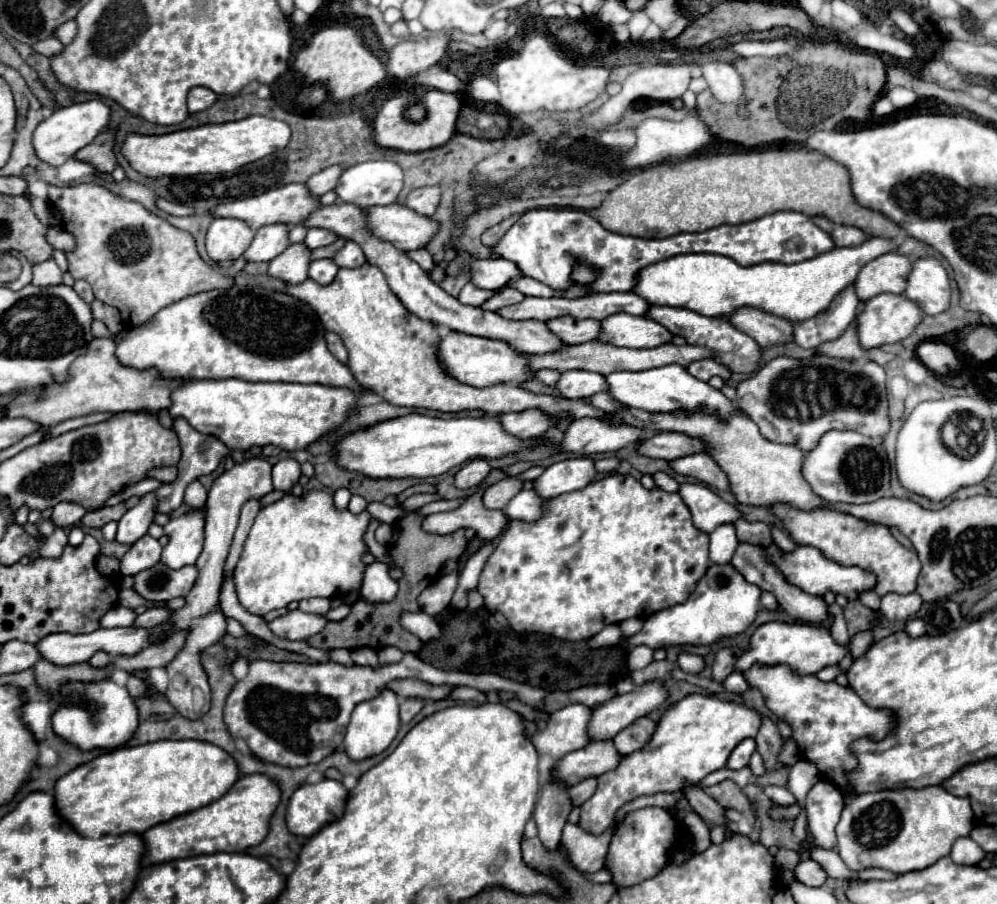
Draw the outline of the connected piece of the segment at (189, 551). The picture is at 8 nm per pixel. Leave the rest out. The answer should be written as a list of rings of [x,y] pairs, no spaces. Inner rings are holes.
[[[201,510],[169,520],[169,524],[163,526],[169,536],[169,544],[163,548],[161,562],[171,570],[195,564],[203,550],[203,526],[205,518]]]

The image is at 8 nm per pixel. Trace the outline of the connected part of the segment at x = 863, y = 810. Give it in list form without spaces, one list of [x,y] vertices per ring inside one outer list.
[[[927,786],[921,790],[883,790],[869,792],[849,800],[843,808],[843,816],[837,824],[839,856],[847,868],[859,872],[867,868],[885,868],[893,874],[905,874],[913,870],[923,870],[935,864],[939,858],[949,856],[951,846],[957,838],[969,836],[973,828],[973,810],[967,798],[953,796],[941,786]]]

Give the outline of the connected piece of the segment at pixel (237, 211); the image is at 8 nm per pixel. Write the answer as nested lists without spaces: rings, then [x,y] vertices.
[[[287,184],[287,186],[275,188],[275,190],[267,190],[267,192],[259,194],[259,196],[251,196],[251,198],[245,198],[245,200],[233,200],[233,202],[227,202],[227,204],[219,204],[219,206],[215,206],[209,212],[215,218],[237,218],[237,220],[243,220],[243,222],[249,224],[251,230],[259,230],[265,224],[277,224],[277,222],[295,226],[301,220],[305,220],[309,216],[309,212],[313,212],[319,206],[321,206],[319,200],[311,198],[311,194],[305,188],[305,184]]]

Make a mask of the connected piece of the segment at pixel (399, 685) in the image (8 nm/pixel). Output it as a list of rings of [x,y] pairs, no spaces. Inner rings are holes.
[[[395,680],[389,684],[389,690],[393,690],[395,694],[401,694],[405,698],[421,698],[421,700],[445,700],[453,694],[455,686],[451,684],[429,684],[423,680]]]

